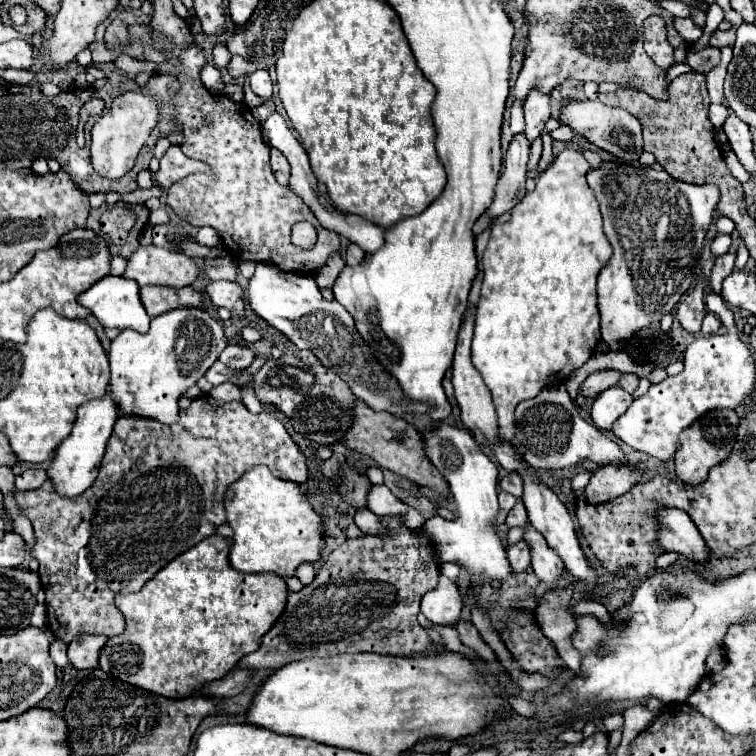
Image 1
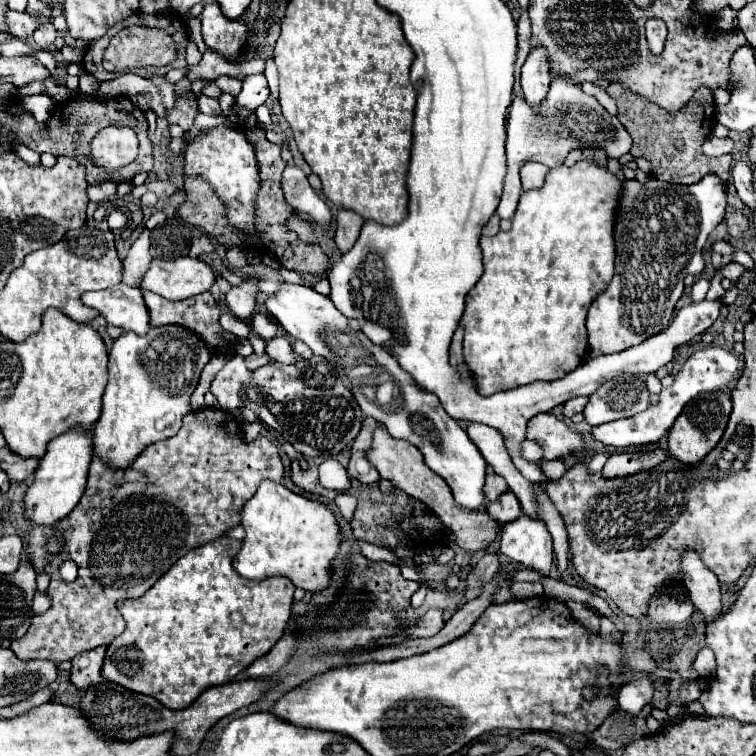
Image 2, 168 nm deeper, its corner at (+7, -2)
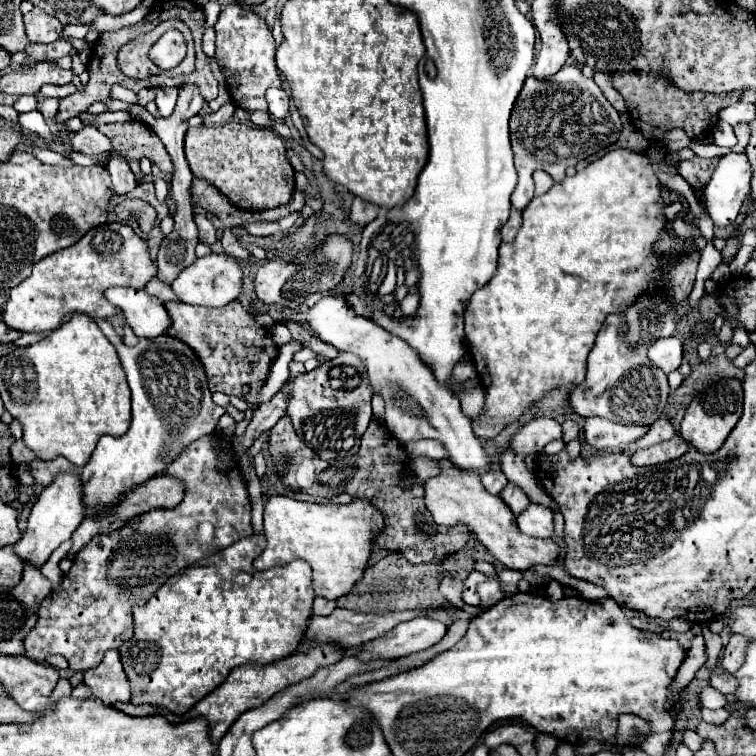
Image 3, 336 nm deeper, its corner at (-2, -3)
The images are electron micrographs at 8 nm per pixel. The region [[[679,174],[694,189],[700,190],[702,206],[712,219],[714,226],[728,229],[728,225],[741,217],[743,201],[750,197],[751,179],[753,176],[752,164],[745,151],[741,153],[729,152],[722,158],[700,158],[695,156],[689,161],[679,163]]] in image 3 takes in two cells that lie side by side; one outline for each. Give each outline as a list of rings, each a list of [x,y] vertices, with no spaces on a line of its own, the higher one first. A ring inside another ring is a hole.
[[[745,151],[741,153],[729,152],[724,157],[719,158],[717,169],[705,186],[700,189],[702,196],[702,206],[705,212],[712,219],[714,226],[728,229],[728,225],[741,217],[741,207],[743,201],[750,197],[751,179],[753,176],[752,164],[748,160]]]
[[[695,156],[689,161],[685,160],[679,163],[679,174],[694,189],[700,190],[708,183],[713,175],[713,171],[717,169],[718,163],[719,158],[708,159]]]

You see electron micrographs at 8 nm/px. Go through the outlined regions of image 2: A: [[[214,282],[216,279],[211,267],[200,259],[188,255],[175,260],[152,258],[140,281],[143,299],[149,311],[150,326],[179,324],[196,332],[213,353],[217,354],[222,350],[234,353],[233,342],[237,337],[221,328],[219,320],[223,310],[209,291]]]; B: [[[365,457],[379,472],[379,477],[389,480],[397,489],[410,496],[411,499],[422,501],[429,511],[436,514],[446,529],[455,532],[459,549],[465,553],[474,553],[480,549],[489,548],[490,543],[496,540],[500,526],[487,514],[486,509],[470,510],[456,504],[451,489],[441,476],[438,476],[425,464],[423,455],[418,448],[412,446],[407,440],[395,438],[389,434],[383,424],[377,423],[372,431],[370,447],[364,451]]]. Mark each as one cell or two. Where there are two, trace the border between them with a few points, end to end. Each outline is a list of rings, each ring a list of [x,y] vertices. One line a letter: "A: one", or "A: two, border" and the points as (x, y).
A: two, border (142, 291), (153, 291), (166, 299), (173, 300), (208, 291)
B: one

